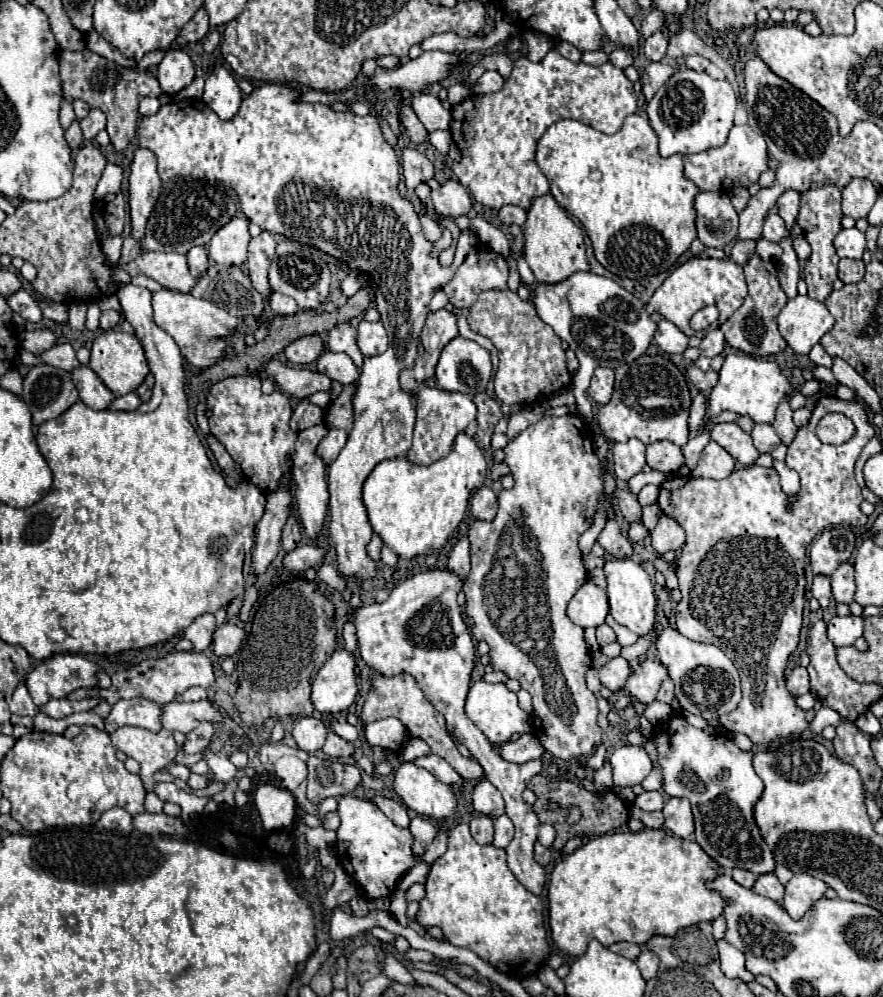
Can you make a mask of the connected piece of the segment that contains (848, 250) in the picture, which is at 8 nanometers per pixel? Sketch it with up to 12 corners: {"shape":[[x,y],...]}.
{"shape":[[857,228],[835,236],[839,258],[861,260],[867,248]]}

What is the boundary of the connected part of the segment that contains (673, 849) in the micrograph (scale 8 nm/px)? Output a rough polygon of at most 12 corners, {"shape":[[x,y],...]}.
{"shape":[[663,828],[615,832],[549,878],[559,950],[713,922],[719,864]]}

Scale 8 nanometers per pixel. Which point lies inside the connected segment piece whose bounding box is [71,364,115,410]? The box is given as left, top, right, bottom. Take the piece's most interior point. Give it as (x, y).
(92, 391)

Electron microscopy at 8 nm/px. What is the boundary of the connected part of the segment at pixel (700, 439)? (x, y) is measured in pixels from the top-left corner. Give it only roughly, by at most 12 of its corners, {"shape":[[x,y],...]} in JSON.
{"shape":[[704,430],[681,448],[685,466],[697,466],[701,450],[708,444],[710,433]]}

